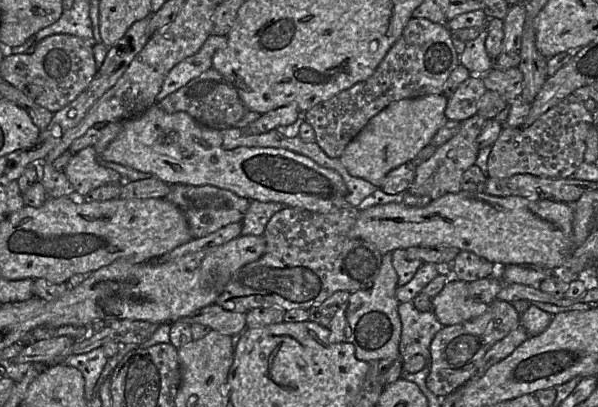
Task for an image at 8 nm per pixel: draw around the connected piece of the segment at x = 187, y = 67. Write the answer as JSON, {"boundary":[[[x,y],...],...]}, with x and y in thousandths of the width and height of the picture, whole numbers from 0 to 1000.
{"boundary":[[[353,86],[324,135],[291,162],[278,187],[261,238],[263,256],[278,236],[355,167],[358,133],[380,113],[380,88]]]}

